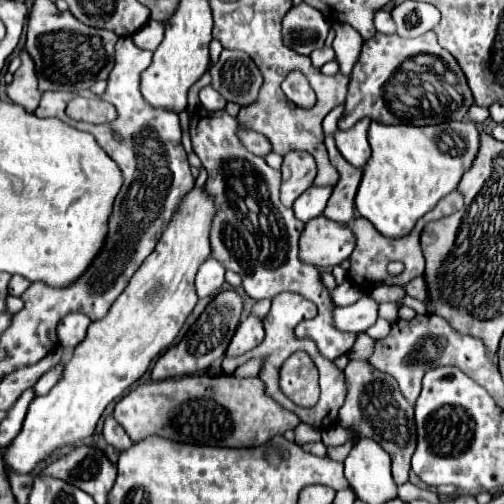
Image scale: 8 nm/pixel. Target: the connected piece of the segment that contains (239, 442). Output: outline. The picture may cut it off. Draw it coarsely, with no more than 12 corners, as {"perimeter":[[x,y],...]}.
{"perimeter":[[260,378],[140,384],[112,418],[132,442],[254,448],[300,424]]}

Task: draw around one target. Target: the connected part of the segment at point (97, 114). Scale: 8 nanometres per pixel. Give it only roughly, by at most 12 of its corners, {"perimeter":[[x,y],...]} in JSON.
{"perimeter":[[72,98],[66,114],[72,120],[108,124],[116,108],[100,98]]}

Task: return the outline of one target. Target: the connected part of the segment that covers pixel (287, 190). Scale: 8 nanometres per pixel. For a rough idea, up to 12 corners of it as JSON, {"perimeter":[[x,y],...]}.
{"perimeter":[[288,152],[282,162],[282,204],[314,184],[308,152]]}

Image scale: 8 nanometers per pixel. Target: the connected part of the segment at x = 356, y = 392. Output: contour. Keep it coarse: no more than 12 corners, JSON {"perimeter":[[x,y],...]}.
{"perimeter":[[368,362],[344,368],[338,424],[376,438],[404,484],[416,446],[414,408]]}

